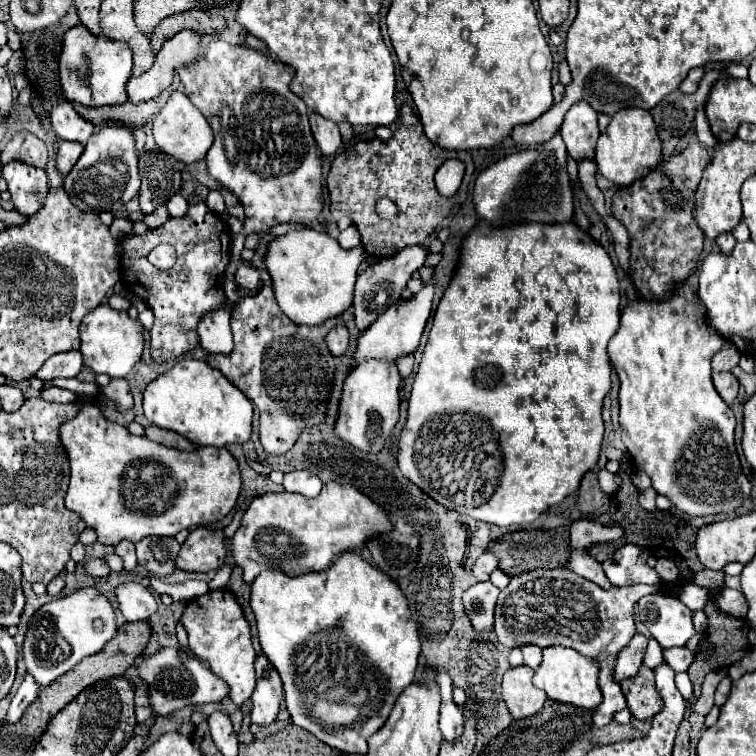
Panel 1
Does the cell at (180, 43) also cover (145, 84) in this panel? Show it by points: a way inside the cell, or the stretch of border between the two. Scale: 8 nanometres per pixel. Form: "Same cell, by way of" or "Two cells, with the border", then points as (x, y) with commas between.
Same cell, by way of (165, 66)

